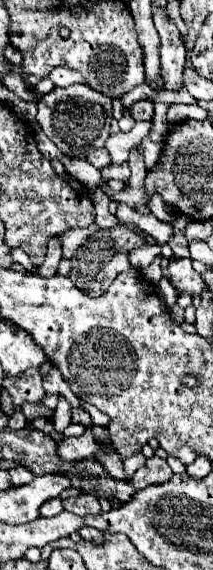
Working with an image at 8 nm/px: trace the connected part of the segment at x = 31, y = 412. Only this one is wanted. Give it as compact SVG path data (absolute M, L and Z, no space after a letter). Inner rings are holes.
M22 404L22 412L24 412L24 416L26 416L28 422L32 422L38 416L46 416L46 418L54 416L54 410L46 408L44 404Z

